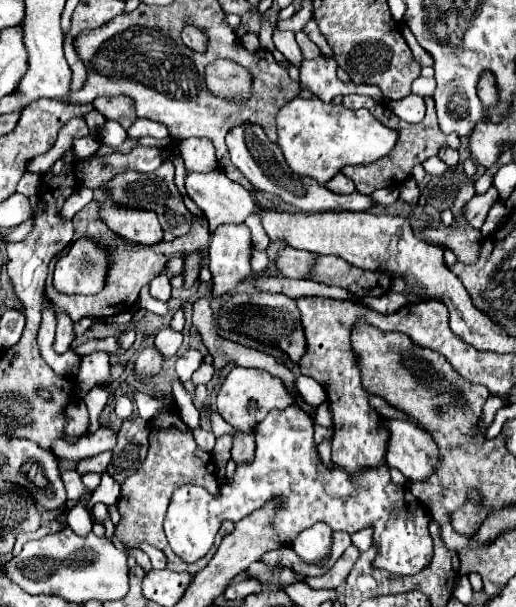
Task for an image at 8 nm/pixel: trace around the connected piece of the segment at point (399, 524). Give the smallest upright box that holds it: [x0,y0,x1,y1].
[164,406,432,576]

